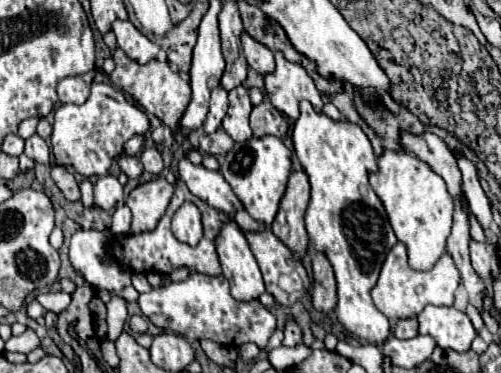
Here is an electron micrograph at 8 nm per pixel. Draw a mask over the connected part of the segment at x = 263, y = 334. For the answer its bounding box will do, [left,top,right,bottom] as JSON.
[137,274,275,348]

